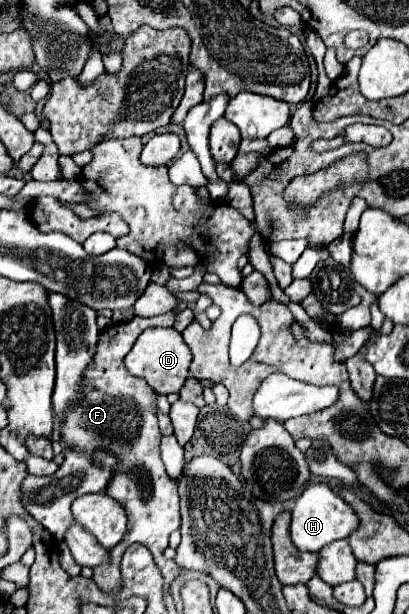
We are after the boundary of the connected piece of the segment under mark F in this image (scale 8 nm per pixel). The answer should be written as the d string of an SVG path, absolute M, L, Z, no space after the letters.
M165 313L157 317L133 317L131 321L117 323L101 331L93 363L85 369L85 375L81 377L83 389L79 393L79 399L65 411L65 417L61 419L61 443L65 447L83 451L87 455L109 453L117 461L105 493L123 505L129 525L125 537L111 549L111 563L95 567L93 581L99 585L99 589L121 589L121 555L133 543L143 543L153 553L163 579L177 579L177 575L181 575L181 565L163 557L163 551L169 545L169 535L179 529L181 513L177 481L165 473L161 461L157 393L143 379L133 377L123 365L123 357L131 351L133 343L145 329L173 327L173 321L175 313Z

